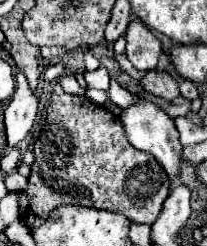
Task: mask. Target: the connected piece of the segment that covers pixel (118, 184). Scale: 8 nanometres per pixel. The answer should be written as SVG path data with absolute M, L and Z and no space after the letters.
M55 84L53 88L51 104L47 106L47 118L35 140L33 154L35 154L35 162L31 166L29 188L19 194L21 216L31 230L43 224L45 216L49 216L49 212L61 204L79 204L97 210L119 212L125 214L131 222L153 224L171 190L171 182L163 166L159 166L159 162L153 160L151 154L133 148L125 140L121 122L113 112L109 112L105 106L91 102L87 96L73 96L63 92L59 84Z

